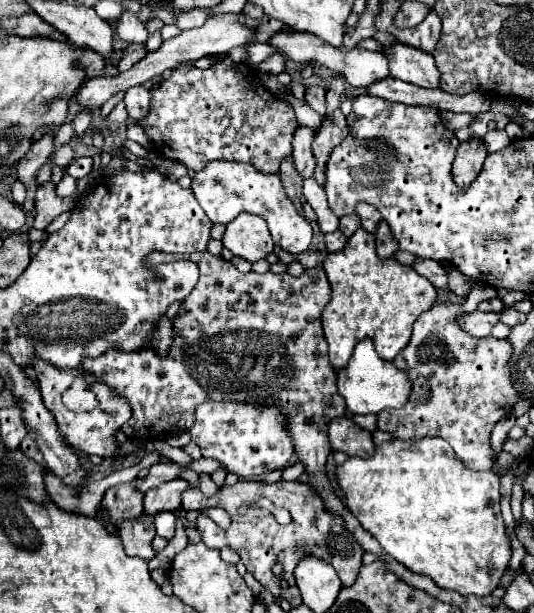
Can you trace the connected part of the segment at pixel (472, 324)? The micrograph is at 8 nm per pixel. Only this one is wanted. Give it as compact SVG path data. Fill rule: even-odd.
M473 312L459 318L459 324L463 326L463 330L467 330L477 338L489 336L497 322L499 322L499 312Z

